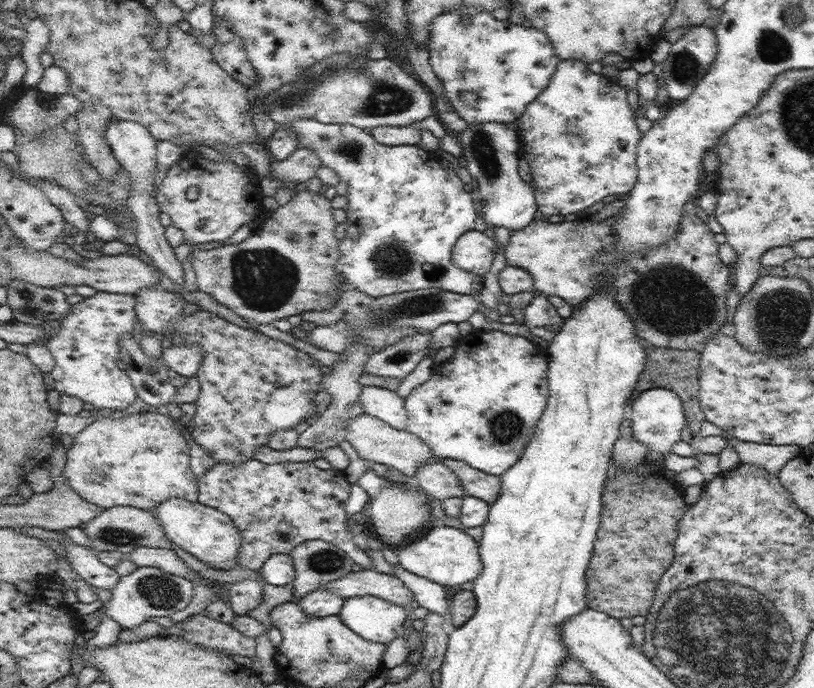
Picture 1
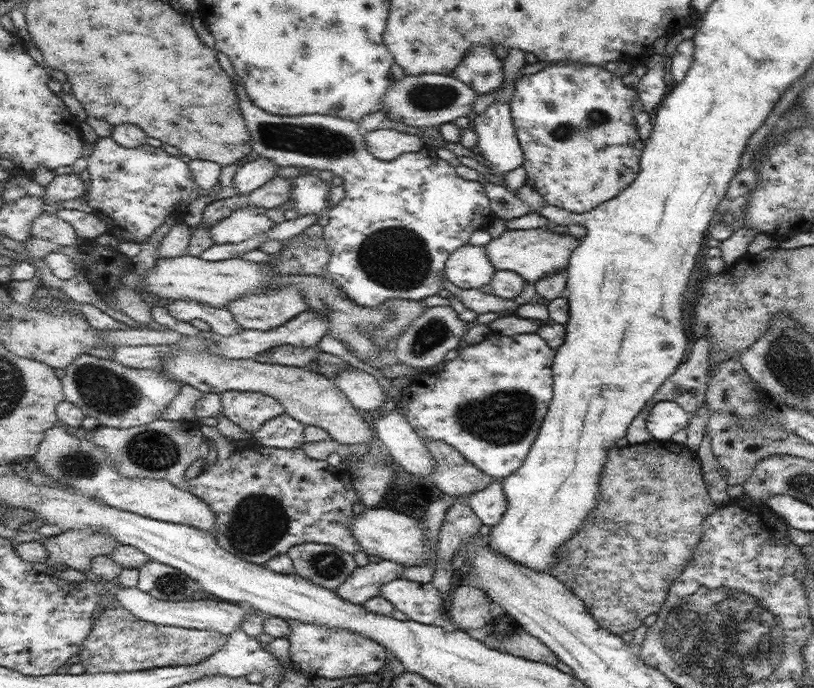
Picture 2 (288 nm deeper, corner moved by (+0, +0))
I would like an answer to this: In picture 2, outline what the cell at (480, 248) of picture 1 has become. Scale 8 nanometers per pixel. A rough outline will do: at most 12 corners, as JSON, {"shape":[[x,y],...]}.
{"shape":[[465,244],[445,260],[445,280],[465,290],[491,282],[481,246]]}

